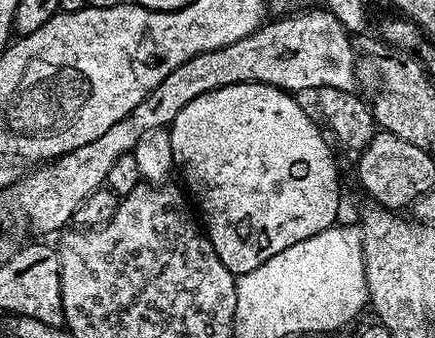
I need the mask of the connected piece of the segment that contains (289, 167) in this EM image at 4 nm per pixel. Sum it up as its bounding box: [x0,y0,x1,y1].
[170,84,340,276]

